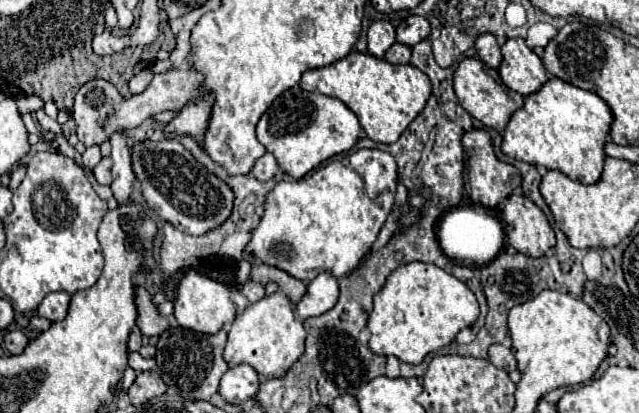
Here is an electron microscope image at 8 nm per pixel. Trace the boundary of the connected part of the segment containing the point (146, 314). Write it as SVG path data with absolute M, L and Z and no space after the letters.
M144 286L136 288L136 306L138 306L138 328L146 336L160 336L170 330L170 322L166 316L158 312L158 306L152 302L152 296Z

